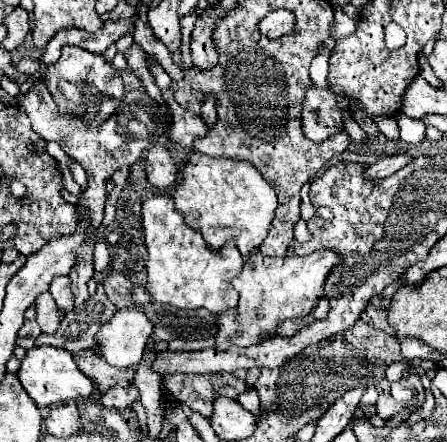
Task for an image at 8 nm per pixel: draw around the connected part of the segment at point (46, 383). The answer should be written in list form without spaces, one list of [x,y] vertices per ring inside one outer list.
[[[32,347],[32,349],[28,349],[16,375],[22,383],[22,387],[28,391],[28,395],[38,405],[38,409],[44,409],[44,407],[56,405],[56,403],[86,399],[94,393],[94,383],[84,373],[80,373],[80,369],[74,365],[70,351],[64,351],[58,347]]]

